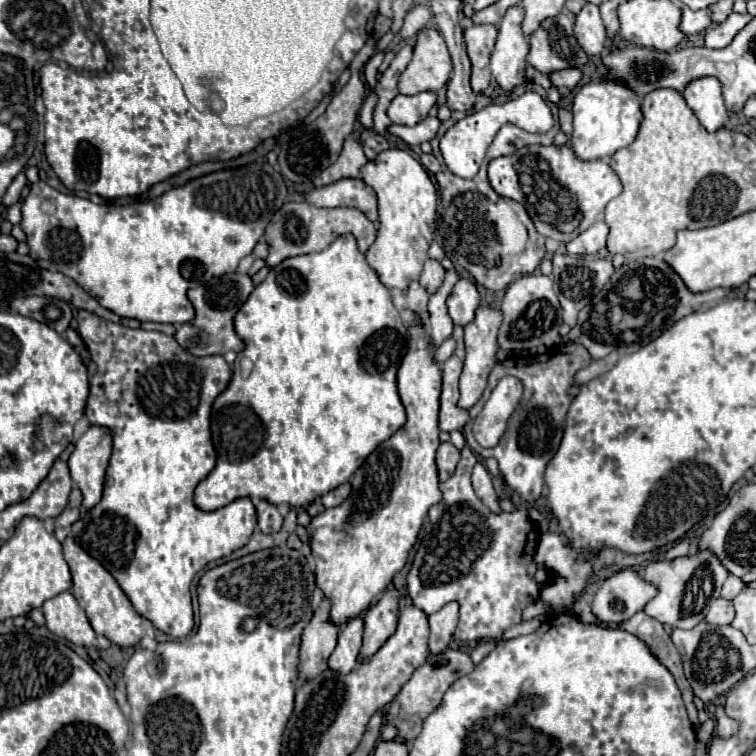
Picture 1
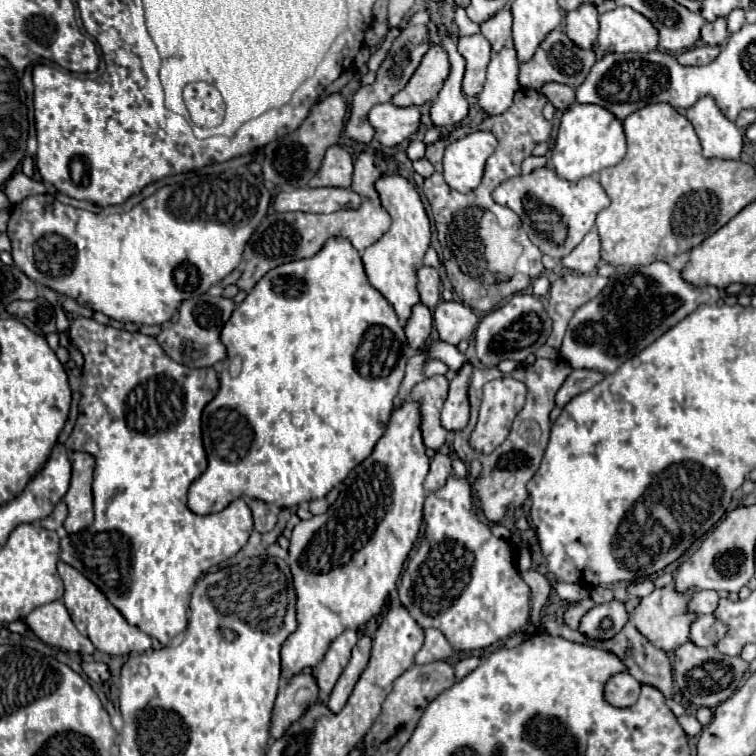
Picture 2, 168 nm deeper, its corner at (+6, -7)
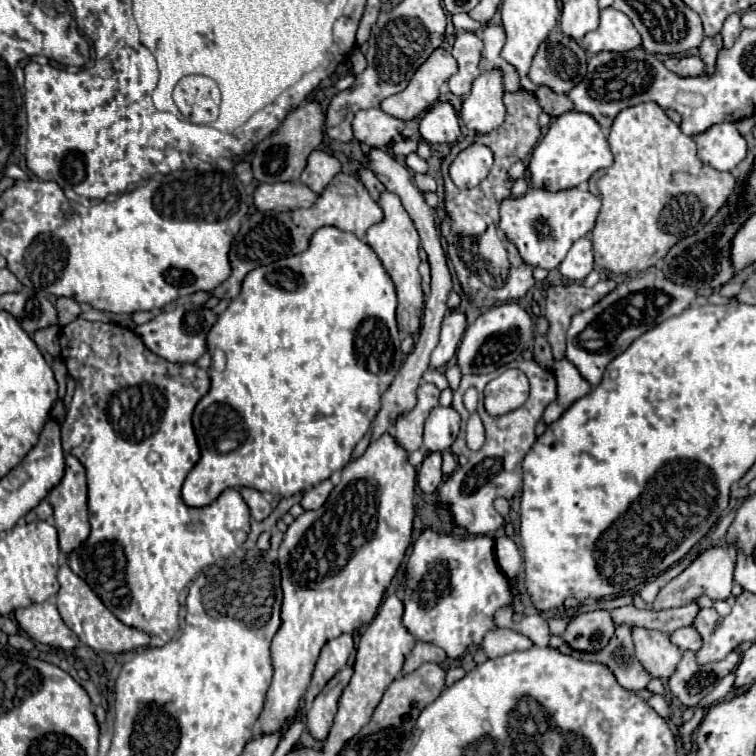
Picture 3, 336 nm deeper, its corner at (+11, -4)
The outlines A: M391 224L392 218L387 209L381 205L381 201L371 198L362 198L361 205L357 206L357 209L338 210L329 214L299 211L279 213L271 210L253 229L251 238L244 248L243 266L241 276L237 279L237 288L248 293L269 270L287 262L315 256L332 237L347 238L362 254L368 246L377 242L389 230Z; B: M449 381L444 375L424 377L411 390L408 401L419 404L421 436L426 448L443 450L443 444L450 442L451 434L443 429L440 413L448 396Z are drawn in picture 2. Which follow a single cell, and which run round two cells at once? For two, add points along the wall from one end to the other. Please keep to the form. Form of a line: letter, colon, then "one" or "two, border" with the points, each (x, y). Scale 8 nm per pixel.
A: one
B: one

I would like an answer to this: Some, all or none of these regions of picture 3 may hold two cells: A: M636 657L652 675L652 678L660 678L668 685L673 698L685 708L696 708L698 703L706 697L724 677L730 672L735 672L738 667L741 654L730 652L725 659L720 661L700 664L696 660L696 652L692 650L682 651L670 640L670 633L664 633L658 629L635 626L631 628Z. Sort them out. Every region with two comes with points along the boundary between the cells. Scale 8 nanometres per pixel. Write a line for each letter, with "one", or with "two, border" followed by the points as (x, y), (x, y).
A: two, border (683, 652), (675, 667), (666, 681)

